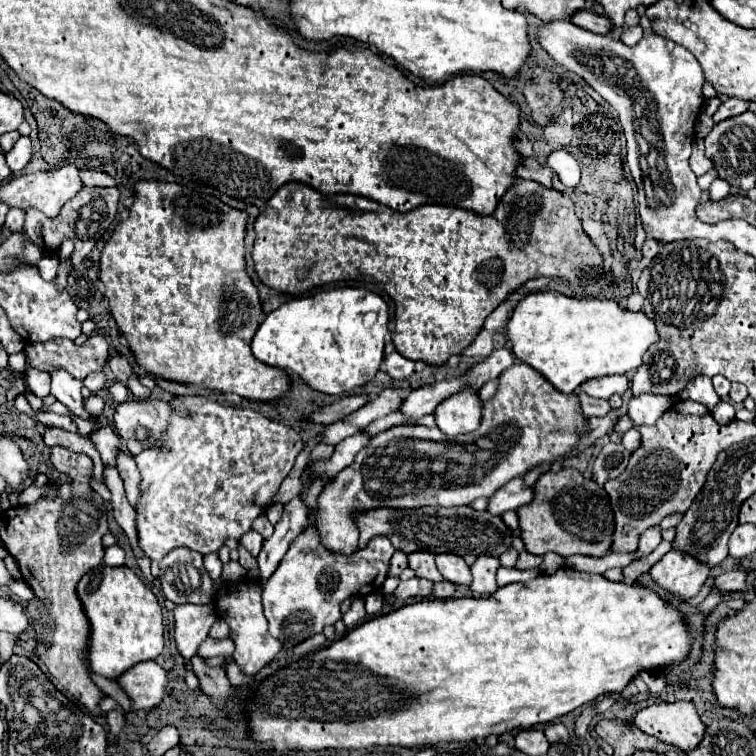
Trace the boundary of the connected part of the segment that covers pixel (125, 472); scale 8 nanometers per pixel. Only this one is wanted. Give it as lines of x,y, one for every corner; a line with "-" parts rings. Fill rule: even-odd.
119,453
117,455
117,469
119,469
119,475
125,483
125,493
127,493
127,499
131,505
137,505
137,495
139,495
139,471
137,471
137,465
135,465
135,459
133,455
129,453

